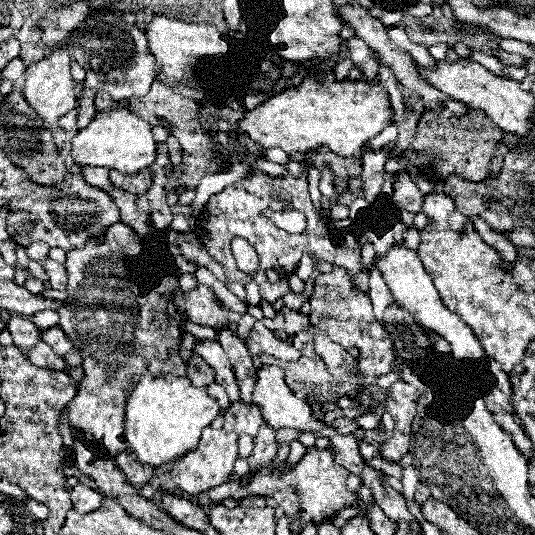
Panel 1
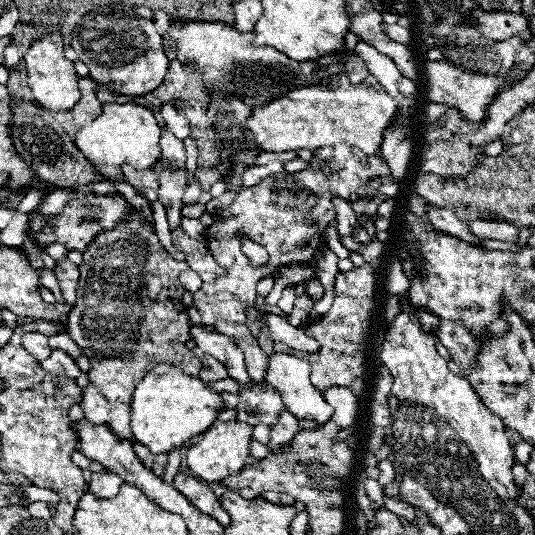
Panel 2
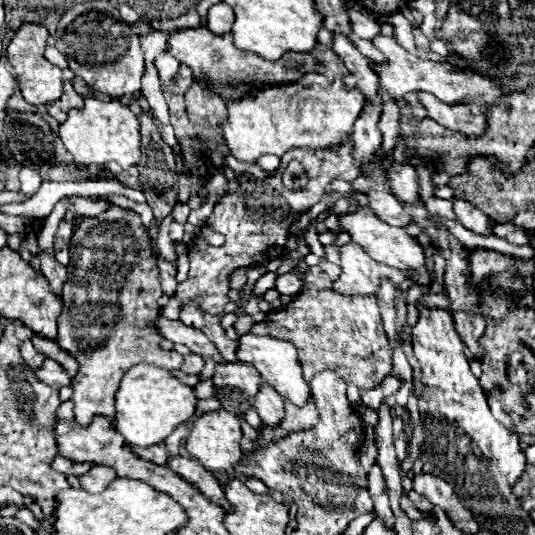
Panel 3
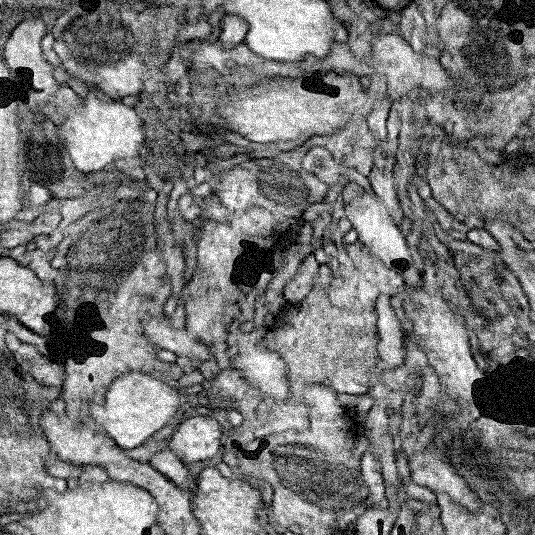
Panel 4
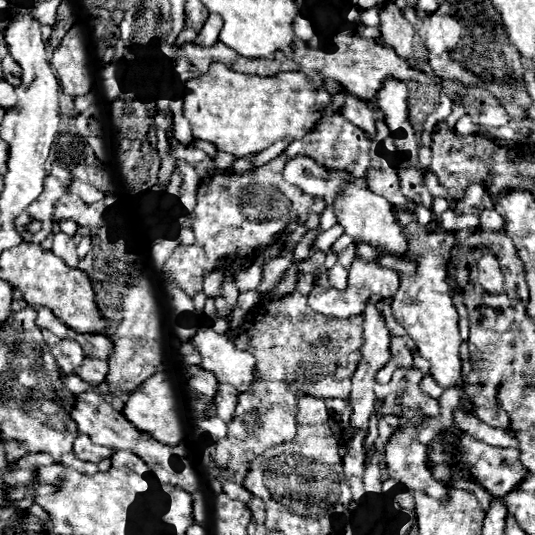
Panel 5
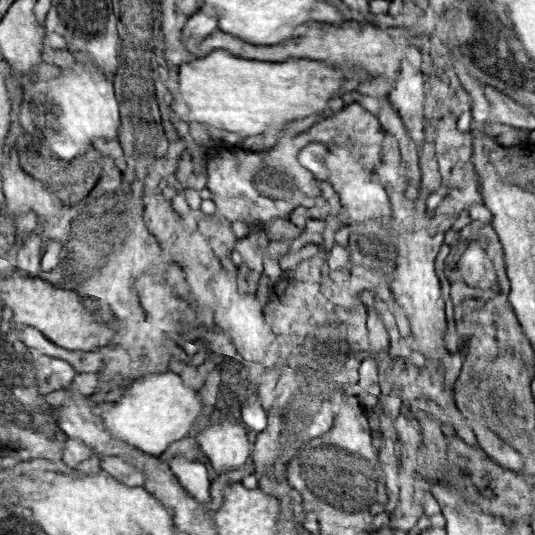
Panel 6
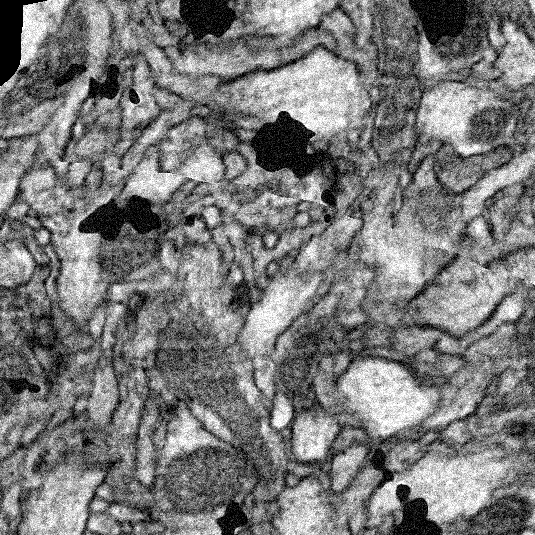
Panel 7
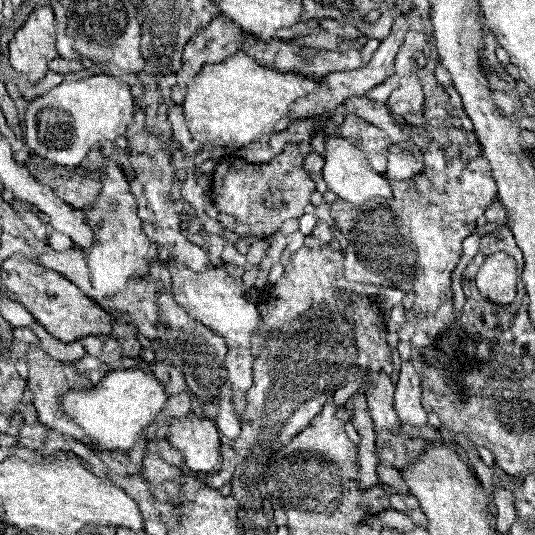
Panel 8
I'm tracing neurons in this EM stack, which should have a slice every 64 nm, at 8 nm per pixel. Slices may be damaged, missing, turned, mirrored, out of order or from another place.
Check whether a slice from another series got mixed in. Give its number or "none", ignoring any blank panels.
none

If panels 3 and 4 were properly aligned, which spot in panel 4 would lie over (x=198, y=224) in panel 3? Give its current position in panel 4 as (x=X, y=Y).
(x=204, y=196)

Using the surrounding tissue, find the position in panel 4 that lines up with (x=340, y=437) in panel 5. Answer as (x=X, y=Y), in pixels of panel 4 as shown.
(x=357, y=432)

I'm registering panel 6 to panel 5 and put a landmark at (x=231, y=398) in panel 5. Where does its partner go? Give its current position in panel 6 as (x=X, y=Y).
(x=276, y=389)

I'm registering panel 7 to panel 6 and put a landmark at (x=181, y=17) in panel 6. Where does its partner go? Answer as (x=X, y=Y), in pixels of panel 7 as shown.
(x=354, y=15)

